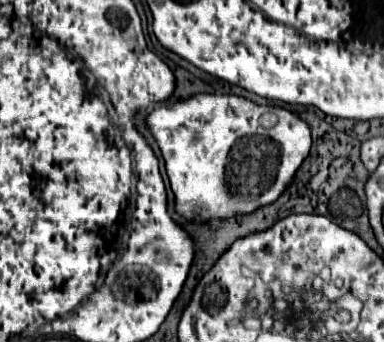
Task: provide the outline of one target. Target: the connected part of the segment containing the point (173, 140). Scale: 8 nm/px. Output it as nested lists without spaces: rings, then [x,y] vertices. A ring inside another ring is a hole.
[[[198,93],[172,105],[162,103],[146,115],[146,125],[154,141],[158,143],[166,163],[166,175],[174,191],[174,211],[190,223],[210,223],[212,219],[226,221],[232,217],[250,215],[260,207],[272,205],[292,183],[298,167],[308,157],[312,145],[308,123],[294,113],[278,107],[256,105],[236,95]],[[268,111],[278,115],[278,123],[270,129],[264,129],[258,119],[262,113]]]

